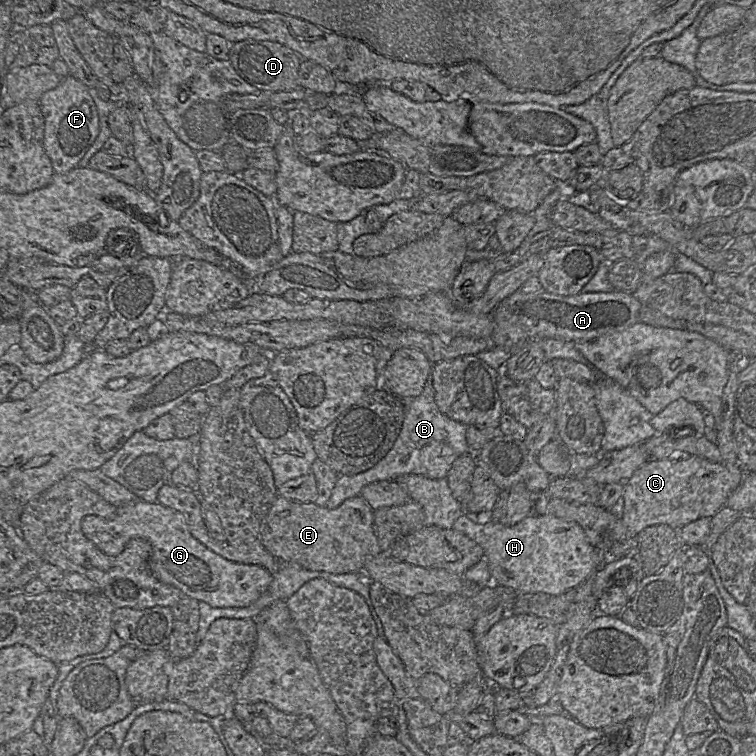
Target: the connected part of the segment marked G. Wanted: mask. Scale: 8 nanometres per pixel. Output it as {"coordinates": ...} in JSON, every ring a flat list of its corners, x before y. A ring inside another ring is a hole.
{"coordinates":[[138,499,117,507,111,519,87,515,81,521,81,530,109,556,120,554,133,538,146,540,152,548,149,567,153,575,159,581,180,589,187,597,212,607,249,606,261,596,273,579,273,575,262,566,237,563,210,550,191,535,182,513,158,502,148,503]]}

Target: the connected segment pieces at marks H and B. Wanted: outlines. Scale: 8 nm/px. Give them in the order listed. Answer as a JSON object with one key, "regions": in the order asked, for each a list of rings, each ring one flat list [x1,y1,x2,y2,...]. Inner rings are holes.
{"regions":[[[463,512,453,529,477,542,484,551,492,583,510,587,519,593,560,595,584,582,605,562,602,552,587,538,584,529,574,521,553,515,531,513,512,526,493,520,485,523]],[[431,375,422,393,405,401,405,419,401,432,391,450,375,466,356,475,339,475,326,507,334,509,346,499,361,496,362,489,373,482,395,480,405,474,417,474,431,479,441,479,460,455,470,452,466,441,467,425,443,414,435,403]]]}

